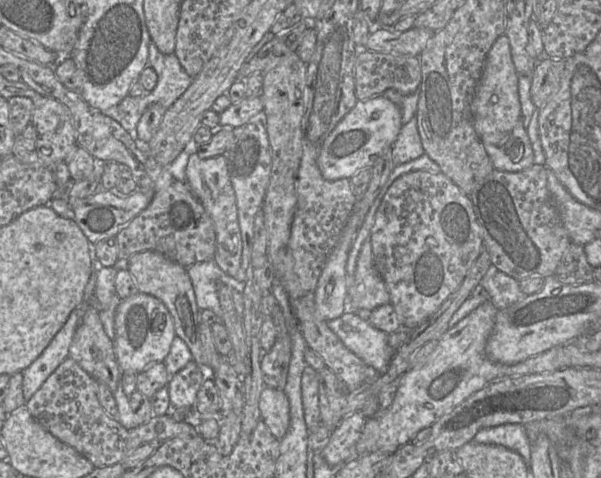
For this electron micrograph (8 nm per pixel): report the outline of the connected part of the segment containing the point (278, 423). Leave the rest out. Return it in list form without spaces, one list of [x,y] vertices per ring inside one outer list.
[[[265,387],[260,395],[259,410],[261,420],[271,433],[281,440],[289,429],[290,405],[283,390]]]

